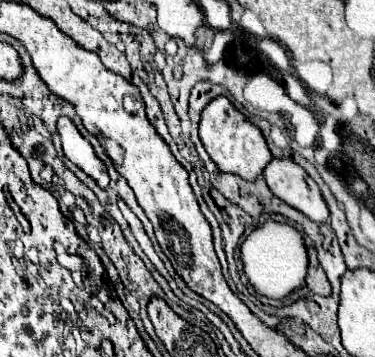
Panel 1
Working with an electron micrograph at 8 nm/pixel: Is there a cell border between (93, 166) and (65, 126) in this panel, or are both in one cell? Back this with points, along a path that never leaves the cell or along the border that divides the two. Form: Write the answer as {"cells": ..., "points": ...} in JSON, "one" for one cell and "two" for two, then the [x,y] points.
{"cells":"one","points":[[76,146]]}

